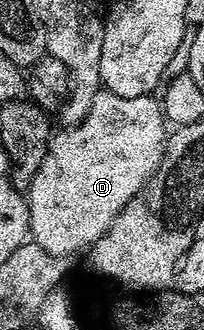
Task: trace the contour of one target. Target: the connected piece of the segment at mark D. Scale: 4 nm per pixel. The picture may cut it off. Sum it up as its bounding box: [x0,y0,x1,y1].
[26,91,166,257]

